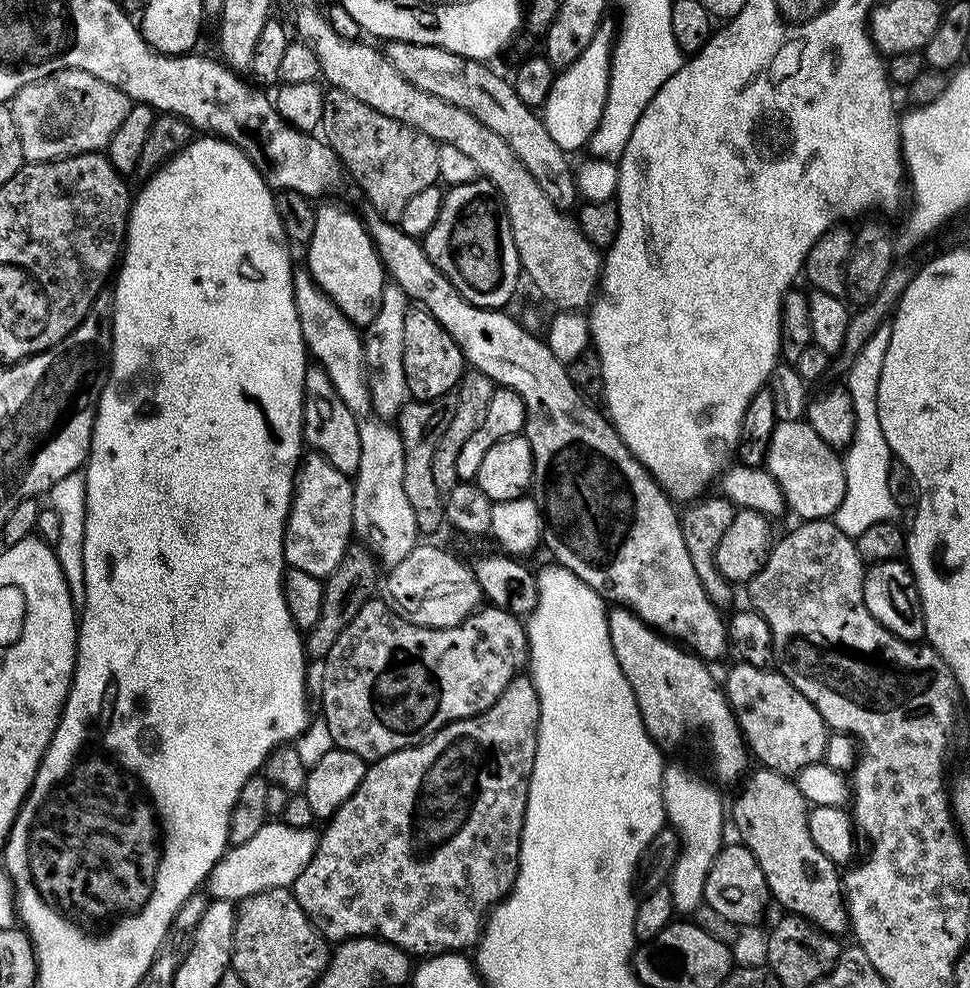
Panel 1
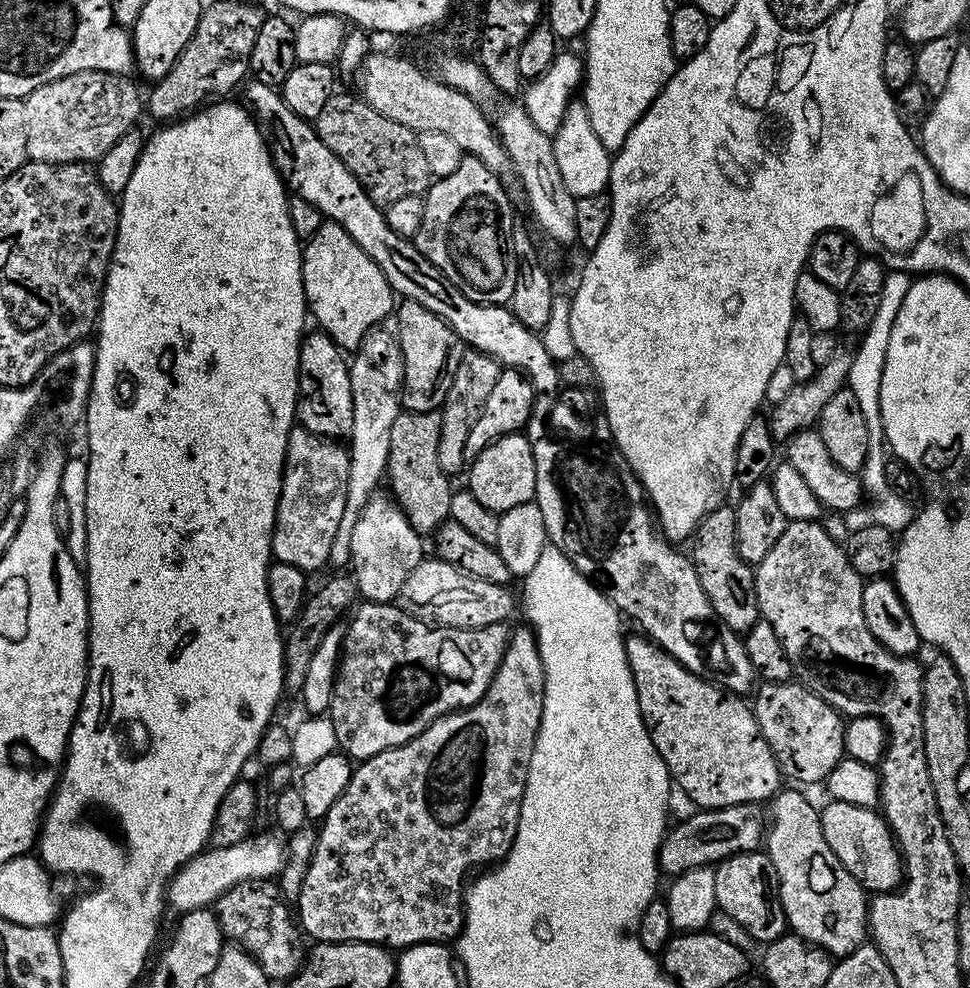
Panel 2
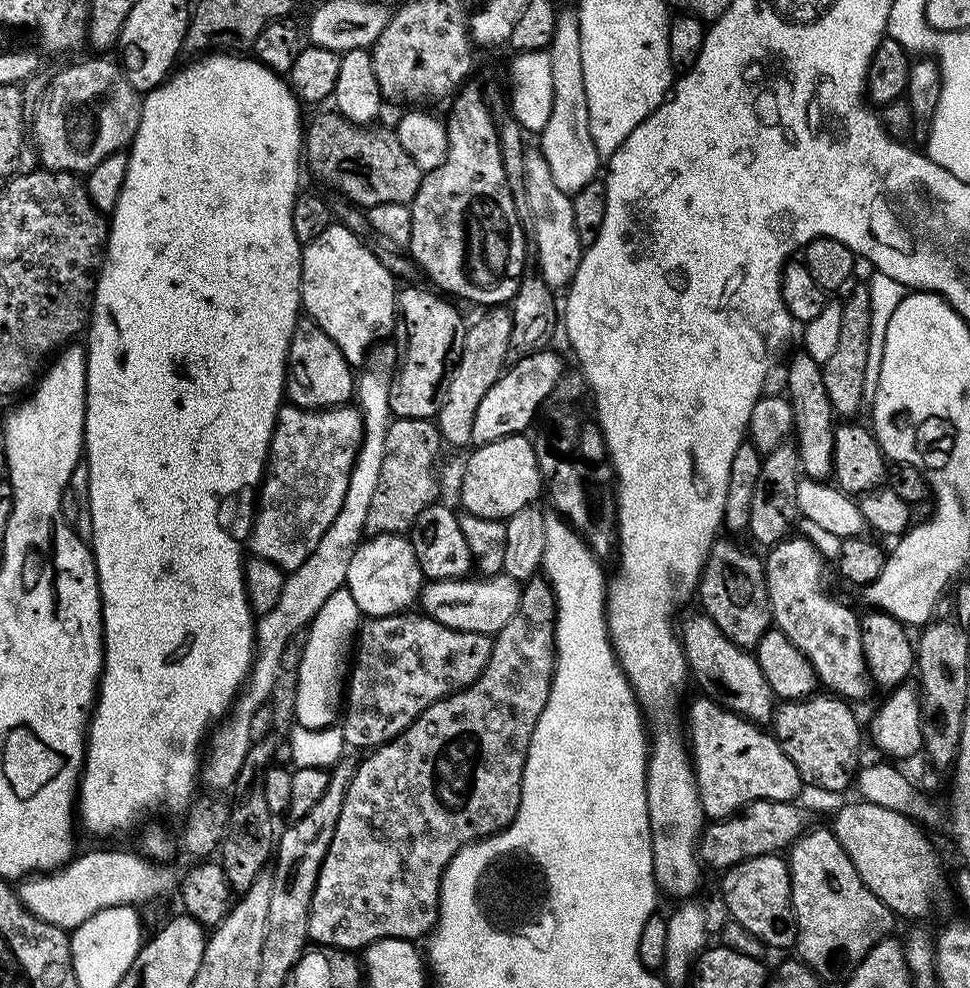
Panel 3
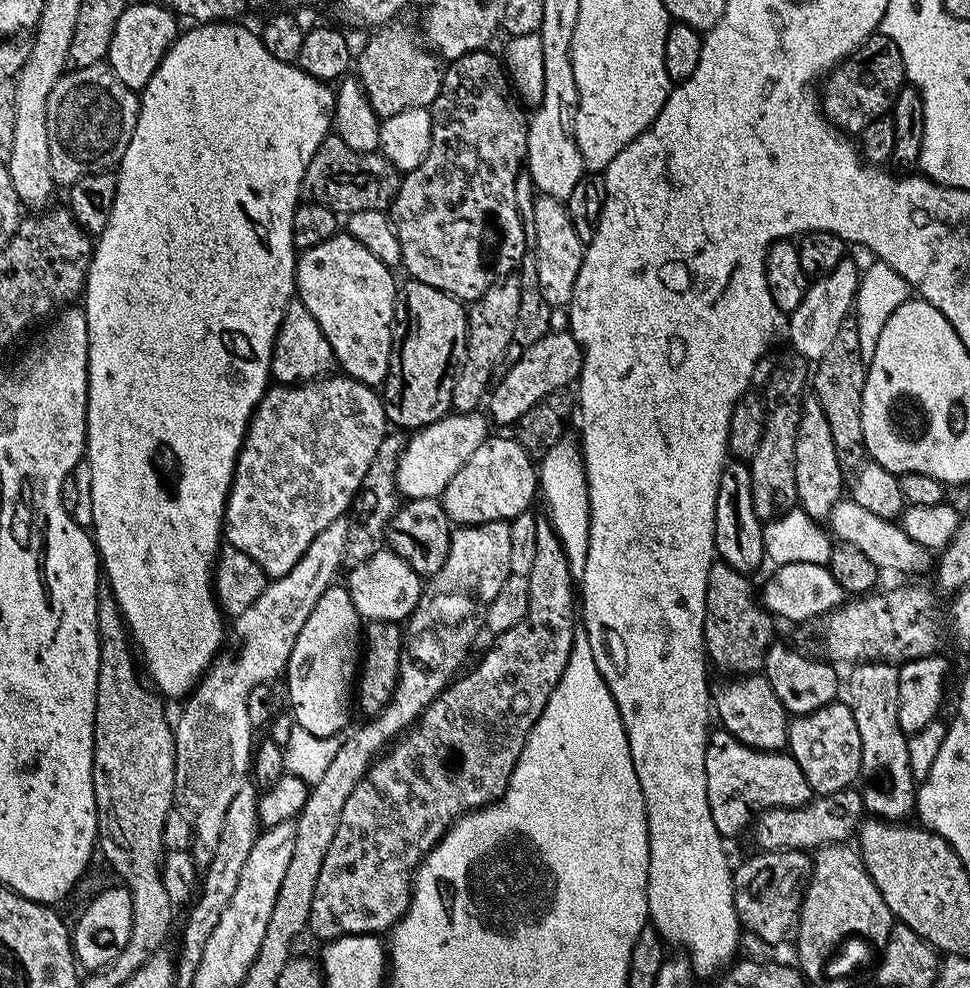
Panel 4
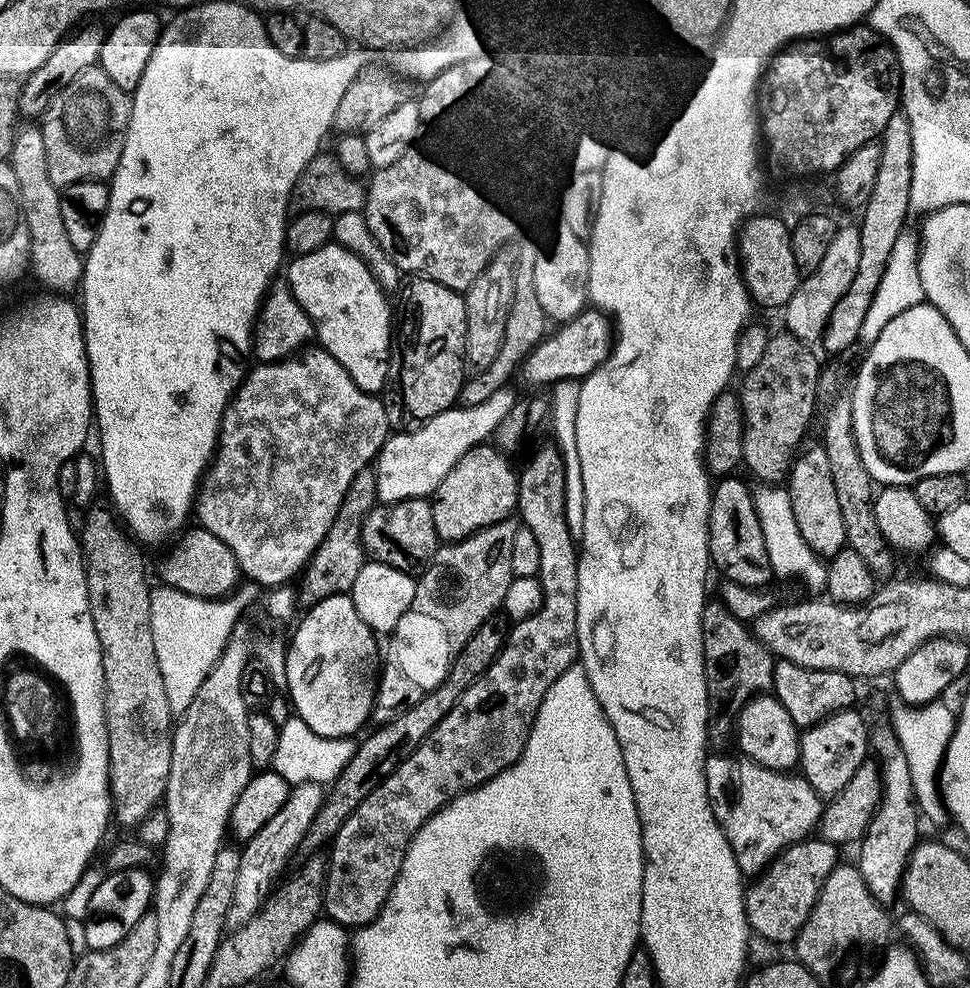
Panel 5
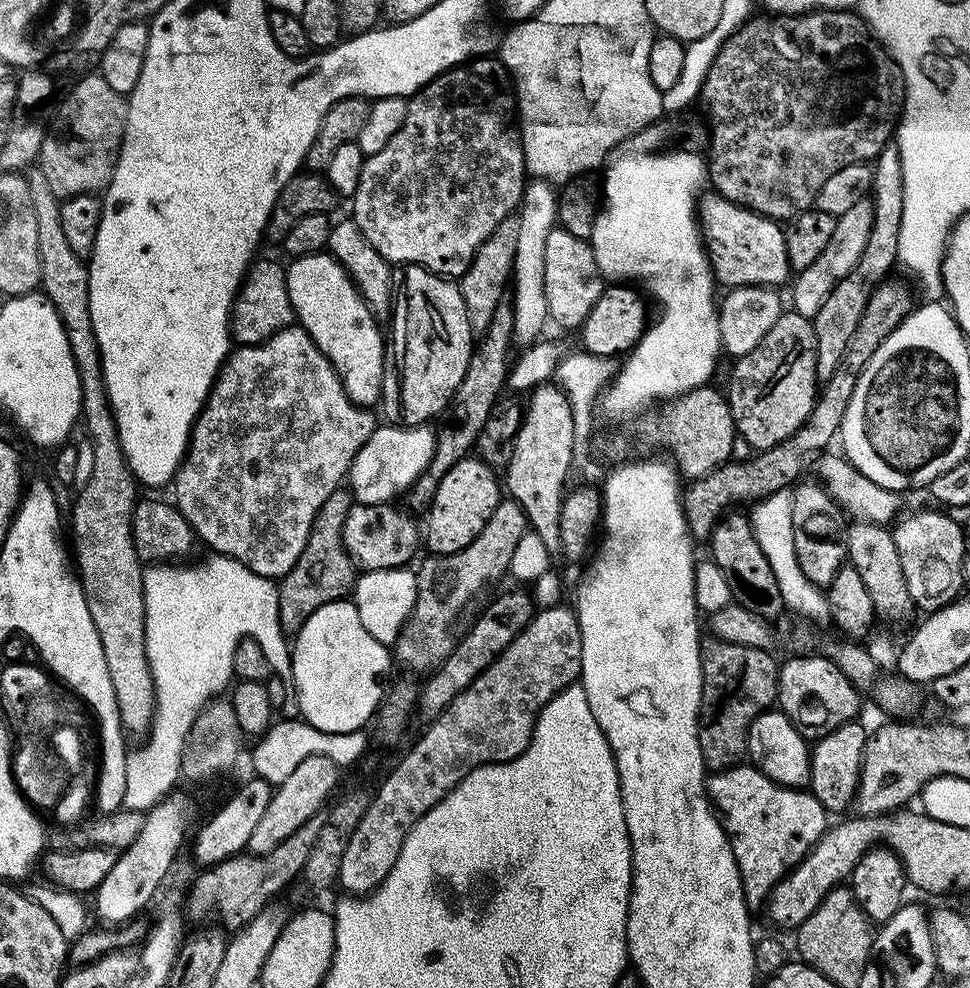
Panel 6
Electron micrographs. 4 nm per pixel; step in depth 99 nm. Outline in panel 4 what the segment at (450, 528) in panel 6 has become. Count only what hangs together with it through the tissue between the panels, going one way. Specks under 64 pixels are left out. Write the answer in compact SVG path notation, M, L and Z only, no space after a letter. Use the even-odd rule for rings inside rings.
M489 435L487 440L482 442L481 446L462 466L454 478L450 479L446 486L442 503L449 521L456 526L467 526L469 524L485 524L495 520L506 520L511 522L515 516L521 516L523 512L529 511L533 506L532 499L538 496L538 468L534 463L533 457L528 455L520 443L511 435L495 436Z

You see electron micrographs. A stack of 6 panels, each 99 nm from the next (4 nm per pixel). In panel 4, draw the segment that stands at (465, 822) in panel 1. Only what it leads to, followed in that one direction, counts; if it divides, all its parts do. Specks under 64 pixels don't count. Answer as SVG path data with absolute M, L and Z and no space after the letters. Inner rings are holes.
M547 518L537 519L534 543L534 566L528 575L530 606L526 610L526 618L522 618L522 622L518 622L518 626L510 626L510 630L499 633L493 639L496 641L493 642L492 649L481 658L480 665L469 676L461 675L459 678L453 679L436 697L430 707L421 713L418 723L407 733L407 736L409 735L408 740L401 739L399 742L393 743L371 765L364 777L358 782L358 786L354 786L354 794L350 794L350 798L342 810L342 822L338 822L334 842L330 842L330 850L326 850L326 859L322 861L322 871L318 873L318 886L314 886L314 902L310 906L308 928L320 939L320 942L338 939L342 935L384 934L395 928L410 906L416 869L420 867L420 863L424 861L428 851L447 834L449 828L460 817L466 815L467 812L476 811L477 808L487 808L489 804L496 803L506 794L508 783L514 774L514 766L518 766L518 758L526 746L528 735L532 733L532 728L538 722L540 715L543 714L544 707L550 702L550 694L554 694L554 690L560 685L560 679L566 670L566 662L570 662L572 647L578 635L578 596L574 591L574 577L570 570L570 562L566 558L566 550L562 546L551 520Z

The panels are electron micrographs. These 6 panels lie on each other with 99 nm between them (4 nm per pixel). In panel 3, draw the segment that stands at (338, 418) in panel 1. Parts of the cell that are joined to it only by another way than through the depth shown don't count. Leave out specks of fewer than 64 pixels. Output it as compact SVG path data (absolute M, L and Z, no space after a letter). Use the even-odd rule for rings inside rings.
M301 318L290 338L286 396L300 408L338 408L354 396L354 368L342 358L342 350L334 346L334 338L310 318Z

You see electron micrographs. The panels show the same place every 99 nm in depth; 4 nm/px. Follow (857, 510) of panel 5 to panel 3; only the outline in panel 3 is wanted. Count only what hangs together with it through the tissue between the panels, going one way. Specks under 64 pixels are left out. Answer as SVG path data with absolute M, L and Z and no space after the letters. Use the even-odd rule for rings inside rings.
M853 283L843 293L845 296L839 301L842 324L839 327L838 346L835 347L834 354L822 366L826 382L826 398L830 398L832 411L840 418L855 417L852 415L866 404L864 375L866 374L866 354L870 350L870 290L867 283L855 284Z

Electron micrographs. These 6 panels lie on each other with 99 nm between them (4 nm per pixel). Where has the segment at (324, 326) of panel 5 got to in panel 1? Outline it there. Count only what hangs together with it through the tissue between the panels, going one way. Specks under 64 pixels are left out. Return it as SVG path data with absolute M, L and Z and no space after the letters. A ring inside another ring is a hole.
M332 202L321 203L316 210L314 238L310 238L306 246L306 271L312 275L312 281L332 299L334 306L346 314L350 323L367 326L372 323L374 314L378 314L378 306L382 302L382 290L386 283L384 264L363 219L340 204L328 203Z

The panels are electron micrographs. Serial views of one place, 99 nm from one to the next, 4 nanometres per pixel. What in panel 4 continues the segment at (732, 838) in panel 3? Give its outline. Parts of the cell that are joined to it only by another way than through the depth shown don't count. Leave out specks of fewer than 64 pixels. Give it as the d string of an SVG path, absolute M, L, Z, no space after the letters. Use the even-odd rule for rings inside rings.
M850 787L834 794L816 796L800 808L768 808L755 817L750 833L756 839L755 847L765 852L798 850L812 854L827 844L851 841L865 816L863 795L855 787Z

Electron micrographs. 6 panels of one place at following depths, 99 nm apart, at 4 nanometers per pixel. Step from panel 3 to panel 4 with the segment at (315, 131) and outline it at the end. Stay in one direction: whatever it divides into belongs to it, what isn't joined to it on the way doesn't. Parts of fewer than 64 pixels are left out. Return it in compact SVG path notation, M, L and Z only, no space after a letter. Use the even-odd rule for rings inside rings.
M335 134L320 143L300 183L300 195L309 204L326 206L331 212L347 214L358 210L384 210L400 189L402 176L385 156L375 152L355 152Z

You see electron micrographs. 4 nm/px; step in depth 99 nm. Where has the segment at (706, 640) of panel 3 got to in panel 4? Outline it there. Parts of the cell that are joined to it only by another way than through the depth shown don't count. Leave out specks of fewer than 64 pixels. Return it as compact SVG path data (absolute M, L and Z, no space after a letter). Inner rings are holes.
M753 674L731 681L720 693L714 696L714 712L720 715L723 731L730 733L738 742L760 752L782 752L788 746L788 721L790 714L778 702L774 686L763 674Z

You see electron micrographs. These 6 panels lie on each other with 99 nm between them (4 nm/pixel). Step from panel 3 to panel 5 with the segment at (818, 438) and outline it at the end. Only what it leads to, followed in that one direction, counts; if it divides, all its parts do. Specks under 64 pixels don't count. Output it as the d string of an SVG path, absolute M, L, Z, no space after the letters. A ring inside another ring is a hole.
M816 442L813 448L807 448L808 447L805 447L803 451L797 455L796 459L793 460L792 469L788 471L786 489L790 498L790 507L794 512L795 525L798 526L798 532L802 536L803 541L806 542L806 545L810 546L810 550L812 550L816 556L830 558L834 554L838 554L838 550L842 550L846 547L846 526L842 526L842 506L838 506L838 493L834 490L834 477L830 474L830 462L826 459L826 450L824 449L823 443Z

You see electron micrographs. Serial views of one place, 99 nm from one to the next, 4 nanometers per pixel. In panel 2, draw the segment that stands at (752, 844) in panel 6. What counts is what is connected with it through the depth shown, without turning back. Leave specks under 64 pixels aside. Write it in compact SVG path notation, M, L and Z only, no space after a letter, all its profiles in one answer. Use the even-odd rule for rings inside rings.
M635 635L625 639L624 649L636 683L642 722L650 742L654 742L654 750L658 750L662 762L666 762L673 785L681 788L700 810L771 801L781 791L782 773L770 746L766 746L766 738L762 738L762 730L758 730L749 701L736 694L726 694L725 689L717 688L711 680L704 680L686 670L647 636Z

